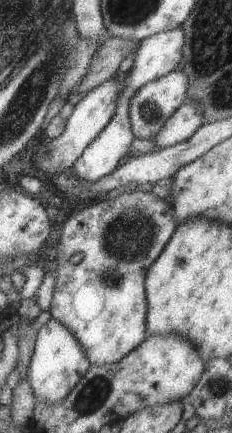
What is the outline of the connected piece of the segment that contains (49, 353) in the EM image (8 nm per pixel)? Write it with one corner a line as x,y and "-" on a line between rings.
50,318
46,324
40,326
32,351
30,364
26,370
26,380
34,399
44,404
56,404
58,400
62,400
78,383
81,376
86,374
90,366
76,338
54,318

